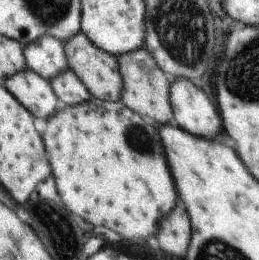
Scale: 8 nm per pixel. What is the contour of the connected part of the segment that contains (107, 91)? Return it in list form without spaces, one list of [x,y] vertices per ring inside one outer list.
[[[82,30],[70,41],[64,43],[71,70],[83,81],[93,97],[104,101],[121,101],[124,78],[120,70],[118,58],[100,49]]]

